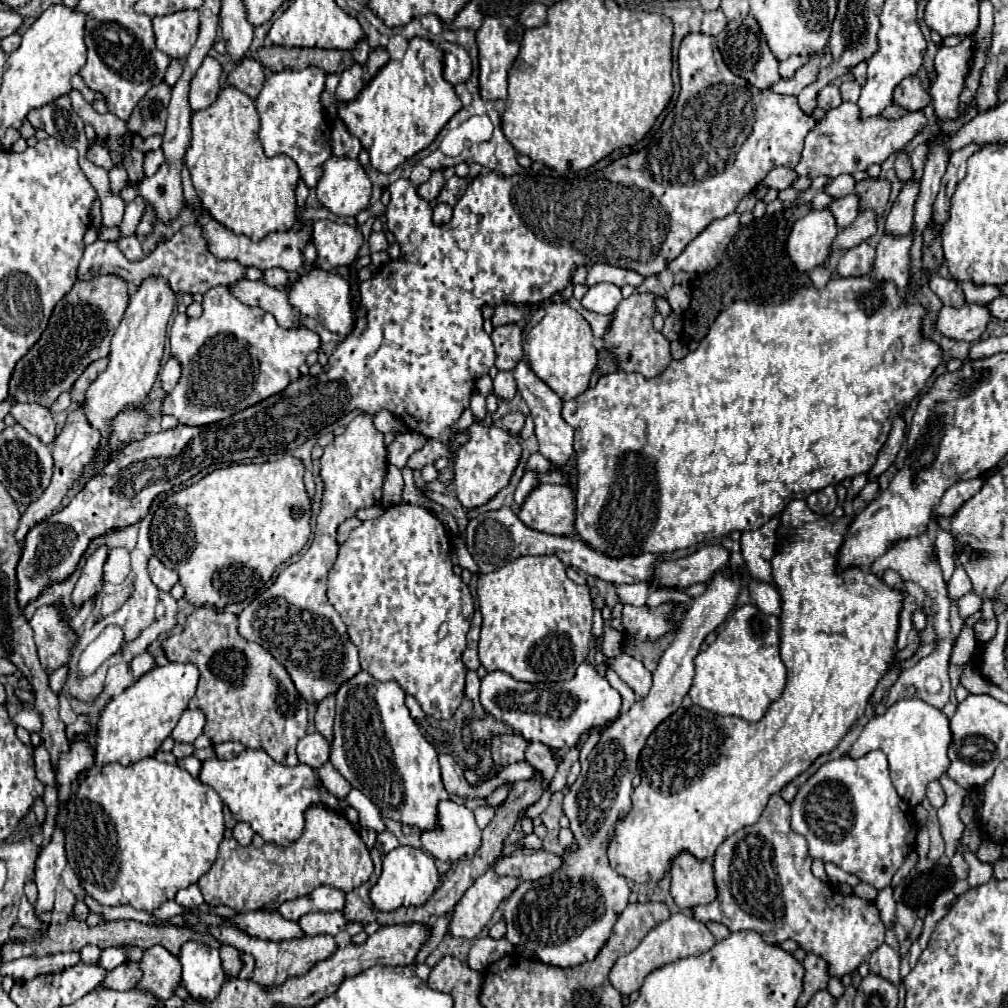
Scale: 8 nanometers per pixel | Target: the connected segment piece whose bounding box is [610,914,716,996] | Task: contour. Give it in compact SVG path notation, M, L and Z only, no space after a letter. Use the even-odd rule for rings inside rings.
M674 914L666 922L652 928L652 932L648 932L648 936L640 942L640 946L636 950L632 950L632 952L628 952L628 954L624 954L616 960L614 968L610 970L610 982L622 996L628 996L642 986L644 978L652 970L656 970L664 964L676 962L680 958L688 958L688 956L694 956L694 954L704 954L714 944L716 944L716 938L710 934L706 924L694 920L692 916L686 916L686 914Z

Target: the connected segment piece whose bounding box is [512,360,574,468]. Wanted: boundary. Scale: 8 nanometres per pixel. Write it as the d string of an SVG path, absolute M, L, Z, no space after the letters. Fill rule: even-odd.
M520 360L520 364L512 370L514 372L514 378L516 378L516 384L518 384L518 392L522 394L524 402L528 404L530 408L530 414L534 418L534 426L536 426L536 438L540 442L540 454L544 458L548 458L550 462L554 462L558 468L564 466L570 456L574 454L572 450L572 444L574 444L574 430L564 422L564 418L560 416L560 410L562 410L562 398L552 392L540 378L536 378L536 374L528 368L528 364L524 360Z

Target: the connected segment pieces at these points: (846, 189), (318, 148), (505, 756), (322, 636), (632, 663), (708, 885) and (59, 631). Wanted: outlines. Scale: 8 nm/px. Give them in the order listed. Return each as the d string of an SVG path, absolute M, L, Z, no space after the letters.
M840 174L824 190L828 194L832 194L834 198L844 198L844 196L854 192L854 178L852 178L852 174Z
M308 66L304 70L274 72L266 78L260 96L256 98L256 110L260 116L258 136L266 156L276 156L276 154L290 156L298 164L300 178L306 182L308 188L316 186L322 174L322 164L332 156L330 126L324 118L320 104L324 80L326 80L326 72L316 66Z
M518 732L514 734L494 734L490 738L490 752L496 766L510 766L524 760L528 742Z
M370 414L356 416L342 436L336 436L320 458L320 478L324 482L322 506L316 520L314 540L308 552L278 574L274 584L266 588L240 618L238 632L250 642L264 646L290 674L296 690L308 704L320 704L324 696L336 694L344 680L356 676L362 668L358 648L348 638L340 614L326 598L328 572L338 556L338 526L354 516L360 508L368 508L382 500L382 484L388 468L384 434L376 430Z
M620 654L612 668L618 672L618 676L636 692L638 698L644 698L648 696L650 692L650 686L652 686L652 672L646 670L646 666L638 660L634 660L632 656L628 654Z
M682 852L670 868L672 898L680 908L710 904L716 898L712 862L700 862L692 854Z
M60 604L40 606L34 612L30 626L34 630L34 642L38 646L38 658L44 670L52 674L60 666L68 664L72 650L78 644L78 634L66 622L64 608Z

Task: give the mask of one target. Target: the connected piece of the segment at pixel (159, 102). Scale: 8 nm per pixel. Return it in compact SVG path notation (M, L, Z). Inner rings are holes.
M160 82L152 86L140 104L134 108L128 128L134 134L140 134L142 138L148 138L152 134L162 134L166 128L166 116L168 116L168 102L170 102L172 88L166 82Z

